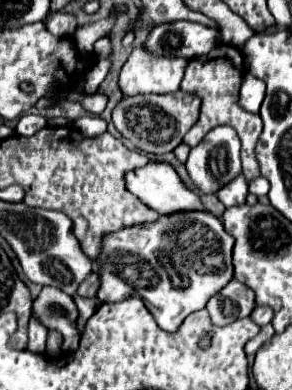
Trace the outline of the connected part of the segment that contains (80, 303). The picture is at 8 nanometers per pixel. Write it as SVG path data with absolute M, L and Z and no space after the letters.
M78 294L73 295L73 299L77 305L77 308L79 309L79 321L77 321L77 327L79 327L79 331L81 331L81 334L84 331L87 319L95 313L95 309L99 307L99 300L95 298L85 298L81 297Z

